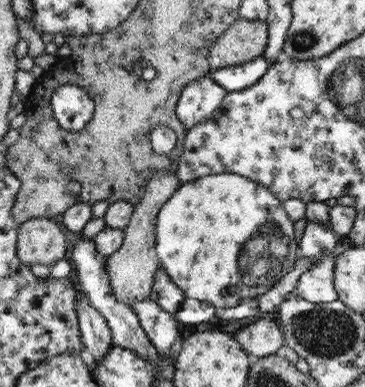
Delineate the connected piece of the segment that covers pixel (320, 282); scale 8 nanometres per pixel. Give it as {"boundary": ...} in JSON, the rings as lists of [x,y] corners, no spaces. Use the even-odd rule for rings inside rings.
{"boundary":[[[335,256],[323,257],[305,271],[293,290],[312,303],[328,304],[338,299],[334,287]]]}

